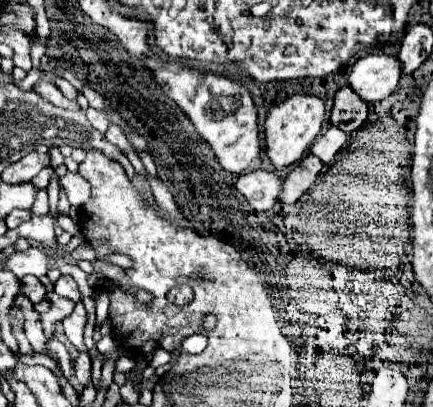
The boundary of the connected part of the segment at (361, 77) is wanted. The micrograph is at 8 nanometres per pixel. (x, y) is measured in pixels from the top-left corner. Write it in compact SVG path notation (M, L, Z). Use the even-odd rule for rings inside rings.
M366 55L350 71L348 85L368 103L382 101L398 87L402 77L400 59L394 55Z

